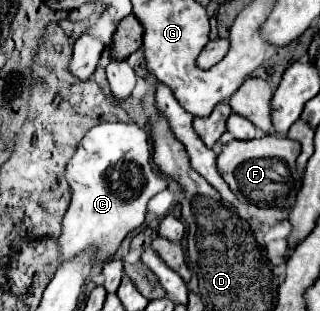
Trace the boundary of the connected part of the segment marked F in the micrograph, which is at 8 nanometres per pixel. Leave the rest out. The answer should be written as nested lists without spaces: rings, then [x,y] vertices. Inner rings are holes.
[[[233,113],[227,121],[227,131],[235,137],[231,143],[225,143],[221,149],[221,155],[217,157],[217,169],[231,187],[231,191],[253,205],[259,207],[293,207],[297,191],[301,189],[301,177],[297,173],[297,157],[301,153],[301,145],[287,137],[277,135],[265,135],[261,139],[255,139],[259,135],[257,127]],[[237,139],[251,139],[251,141],[237,141]]]

